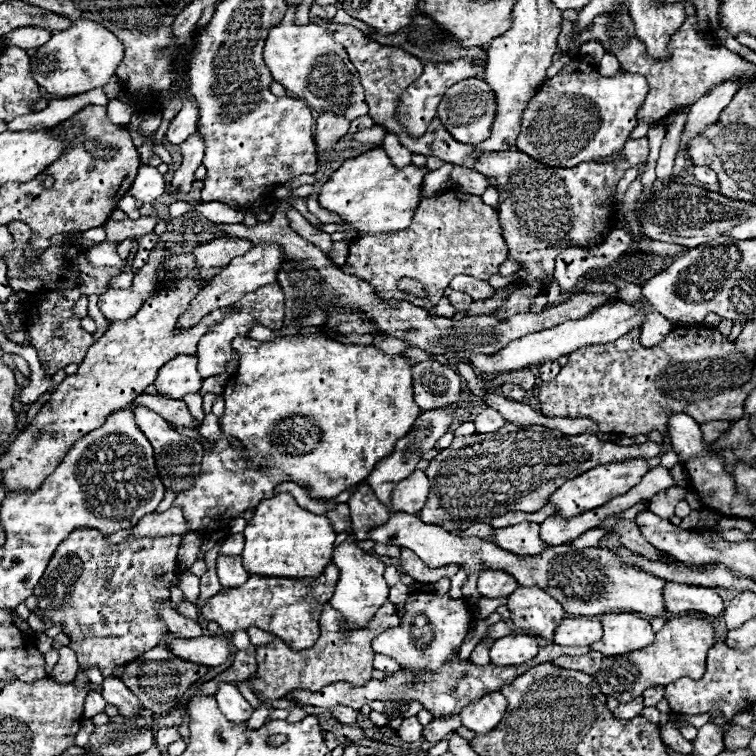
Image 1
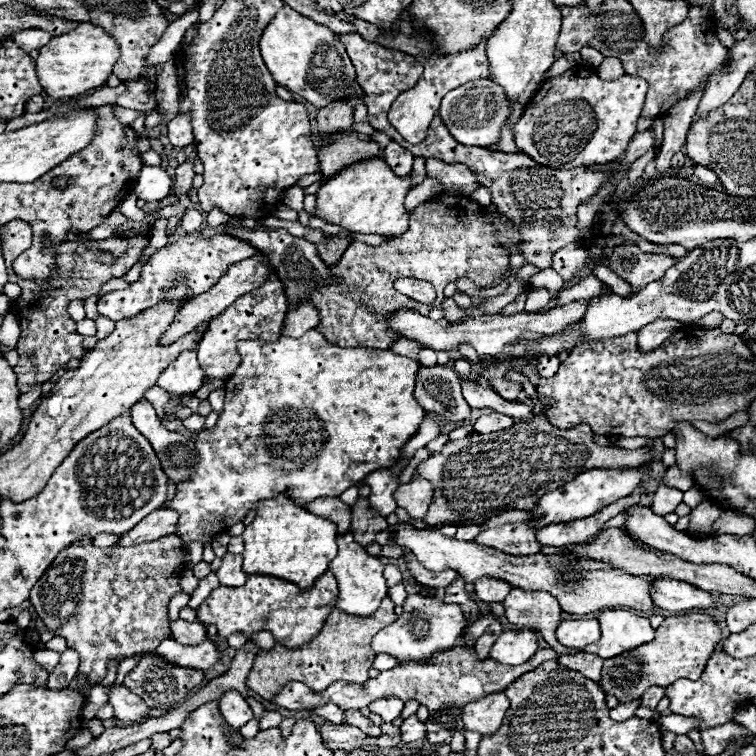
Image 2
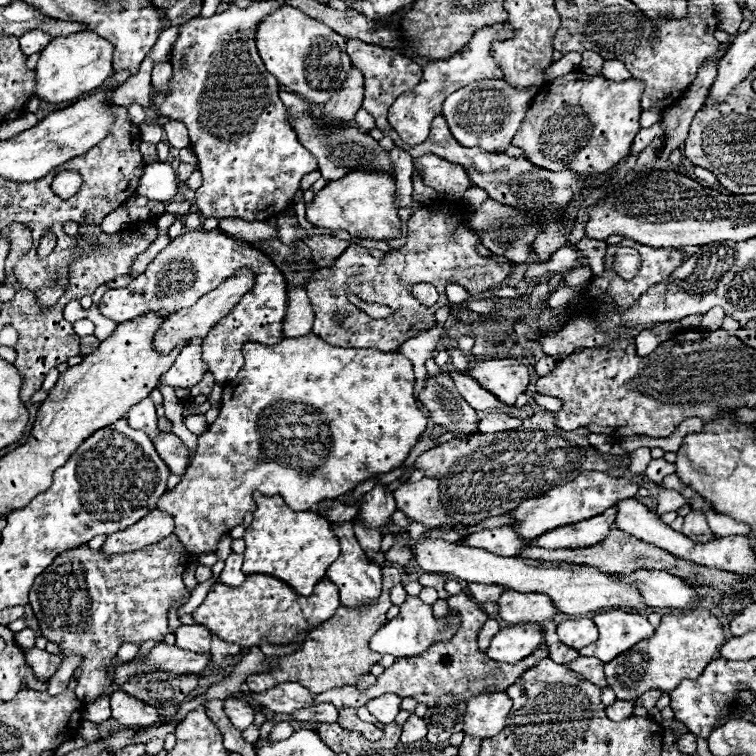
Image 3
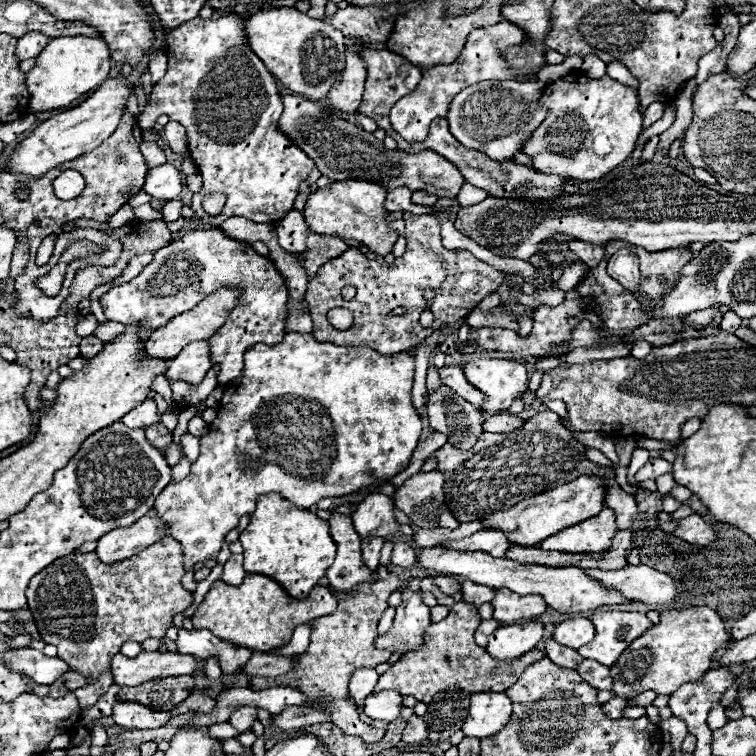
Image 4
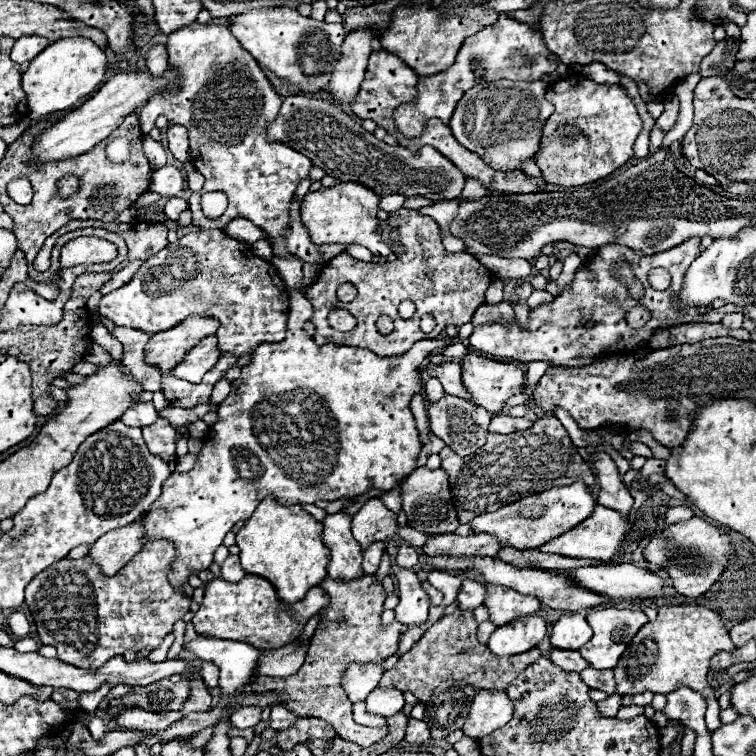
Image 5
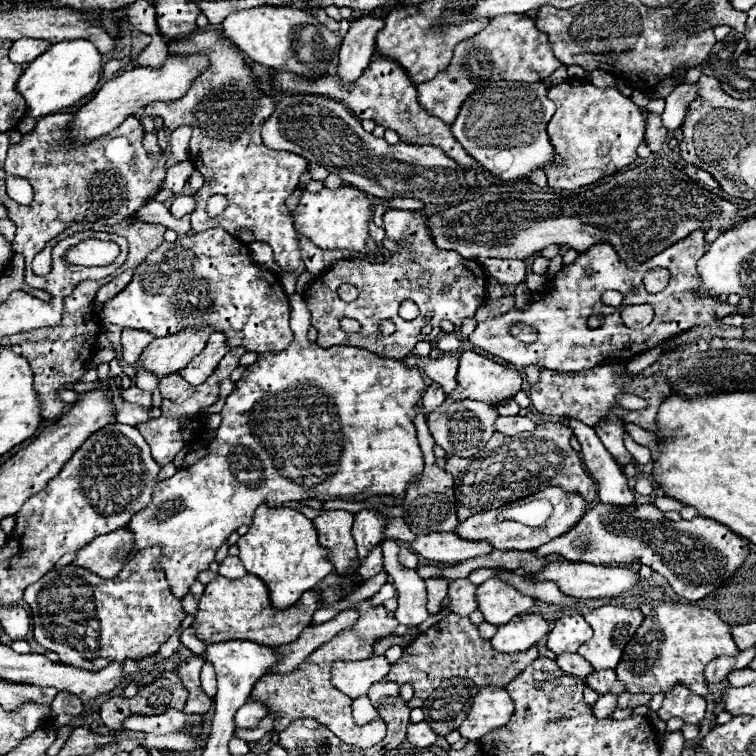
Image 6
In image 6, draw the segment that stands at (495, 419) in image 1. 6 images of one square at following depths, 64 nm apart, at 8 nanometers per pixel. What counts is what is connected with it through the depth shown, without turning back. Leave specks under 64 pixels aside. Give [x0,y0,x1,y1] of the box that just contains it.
[494,416,536,436]

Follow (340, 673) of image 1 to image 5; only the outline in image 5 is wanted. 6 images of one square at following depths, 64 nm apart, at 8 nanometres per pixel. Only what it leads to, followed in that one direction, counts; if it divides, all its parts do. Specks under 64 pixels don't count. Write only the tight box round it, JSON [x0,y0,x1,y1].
[250,576,400,746]

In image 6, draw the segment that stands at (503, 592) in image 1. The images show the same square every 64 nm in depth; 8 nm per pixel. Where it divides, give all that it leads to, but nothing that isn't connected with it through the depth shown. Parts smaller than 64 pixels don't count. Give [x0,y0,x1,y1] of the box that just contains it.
[448,578,478,616]

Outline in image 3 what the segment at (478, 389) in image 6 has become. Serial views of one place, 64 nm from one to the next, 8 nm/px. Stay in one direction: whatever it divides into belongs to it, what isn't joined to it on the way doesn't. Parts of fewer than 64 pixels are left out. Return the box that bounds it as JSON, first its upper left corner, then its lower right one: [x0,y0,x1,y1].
[467,358,530,406]

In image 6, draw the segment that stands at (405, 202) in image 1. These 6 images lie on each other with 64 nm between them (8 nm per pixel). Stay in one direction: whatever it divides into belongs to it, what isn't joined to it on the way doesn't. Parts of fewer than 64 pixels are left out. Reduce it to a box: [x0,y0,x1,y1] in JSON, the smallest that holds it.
[292,186,374,252]

